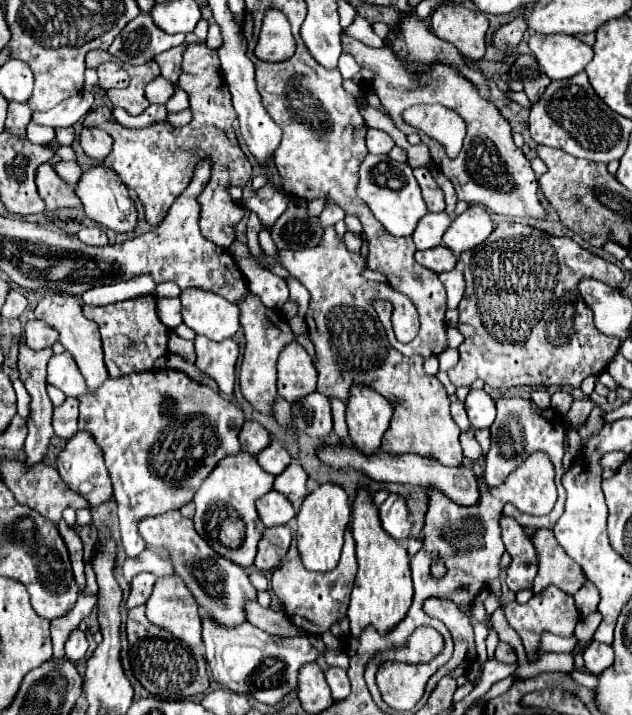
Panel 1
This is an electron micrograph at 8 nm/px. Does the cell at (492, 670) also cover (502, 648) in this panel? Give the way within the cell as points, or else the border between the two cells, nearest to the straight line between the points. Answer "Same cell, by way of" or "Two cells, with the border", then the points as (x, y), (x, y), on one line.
Two cells, with the border (495, 658), (497, 661), (500, 661), (504, 664), (513, 664), (517, 662)

